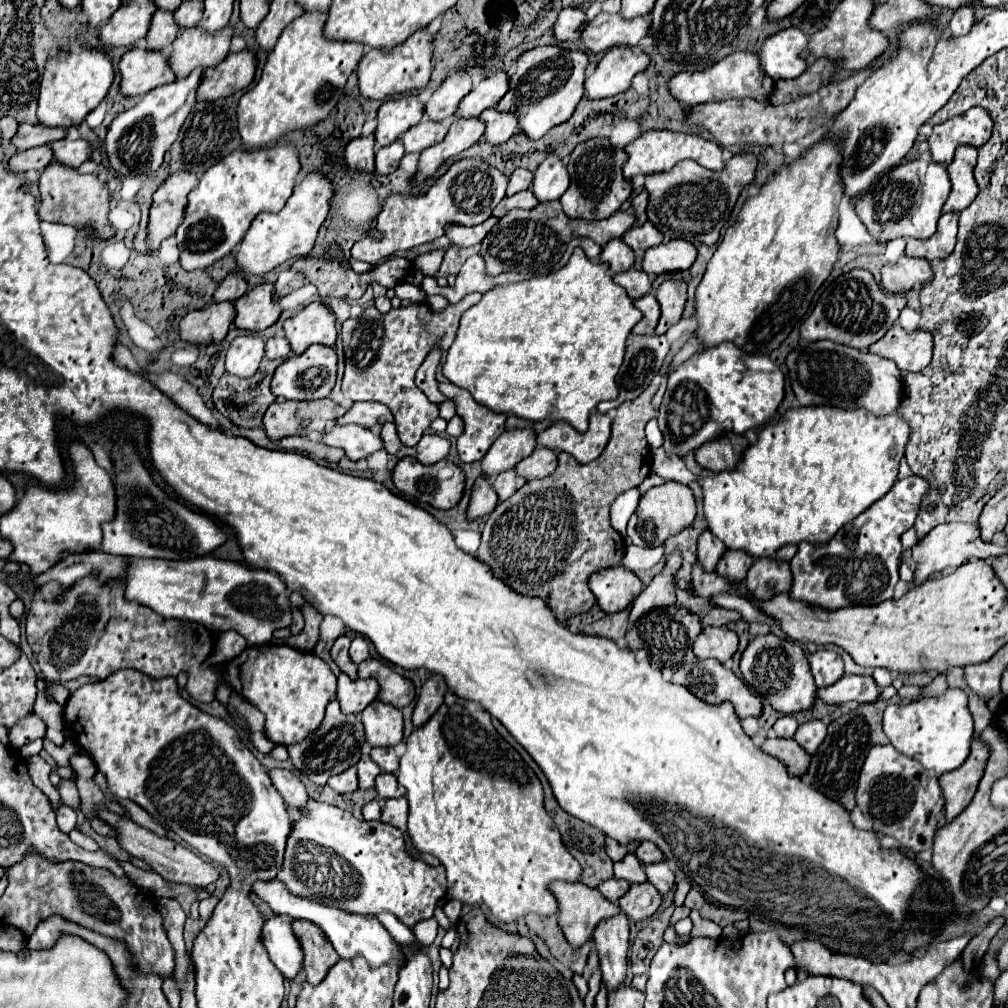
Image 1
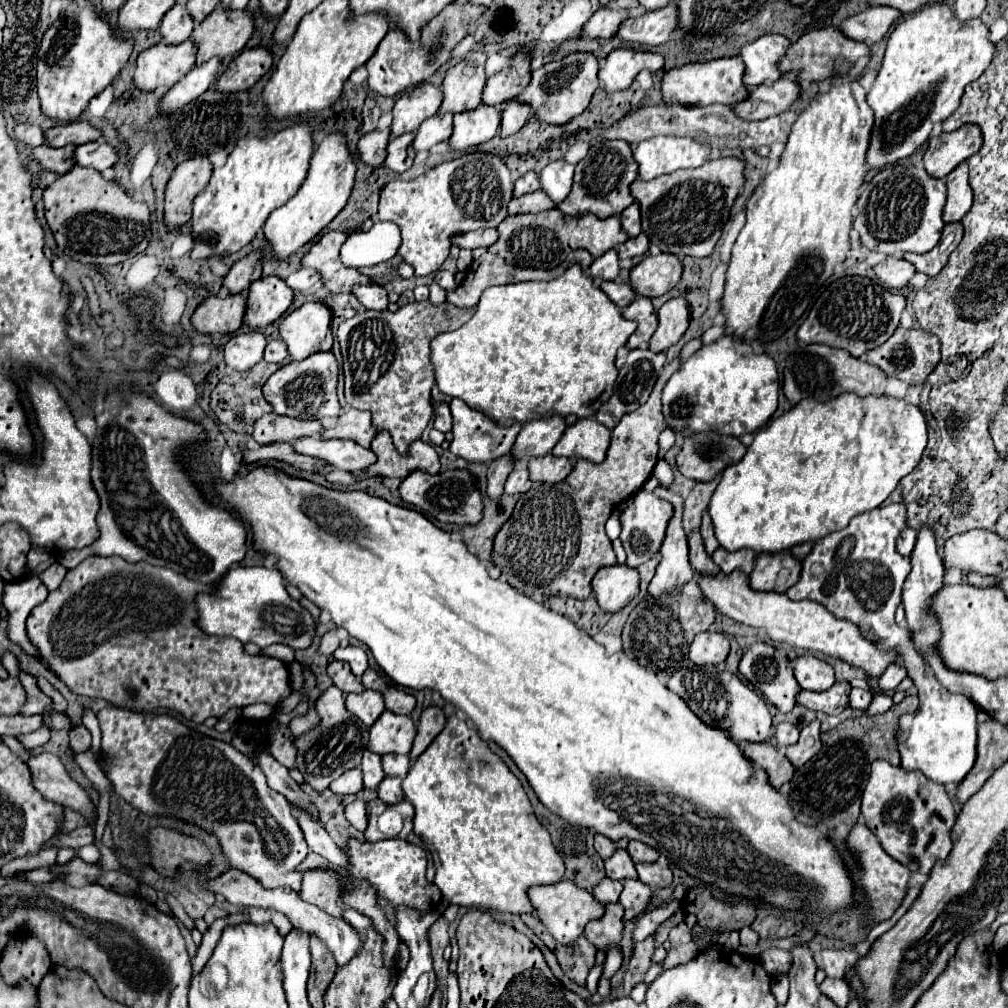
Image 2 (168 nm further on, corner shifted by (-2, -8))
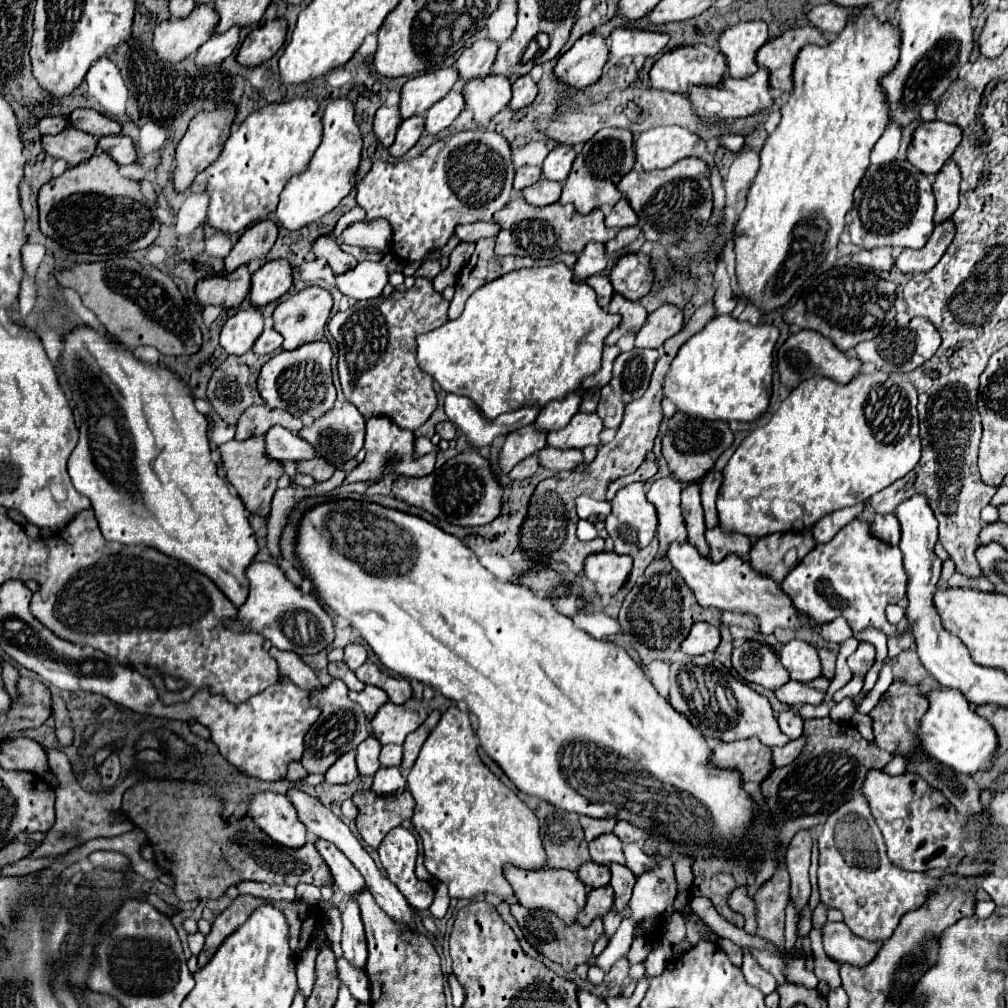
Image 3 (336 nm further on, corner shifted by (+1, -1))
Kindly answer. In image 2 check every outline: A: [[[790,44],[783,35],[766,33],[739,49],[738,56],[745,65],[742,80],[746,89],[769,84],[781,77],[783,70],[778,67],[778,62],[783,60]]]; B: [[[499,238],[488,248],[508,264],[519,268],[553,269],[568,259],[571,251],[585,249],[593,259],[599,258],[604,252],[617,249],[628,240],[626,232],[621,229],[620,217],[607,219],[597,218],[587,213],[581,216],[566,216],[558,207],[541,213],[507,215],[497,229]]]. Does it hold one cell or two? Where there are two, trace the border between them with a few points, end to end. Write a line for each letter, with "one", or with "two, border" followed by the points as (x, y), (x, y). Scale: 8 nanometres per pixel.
A: one
B: one

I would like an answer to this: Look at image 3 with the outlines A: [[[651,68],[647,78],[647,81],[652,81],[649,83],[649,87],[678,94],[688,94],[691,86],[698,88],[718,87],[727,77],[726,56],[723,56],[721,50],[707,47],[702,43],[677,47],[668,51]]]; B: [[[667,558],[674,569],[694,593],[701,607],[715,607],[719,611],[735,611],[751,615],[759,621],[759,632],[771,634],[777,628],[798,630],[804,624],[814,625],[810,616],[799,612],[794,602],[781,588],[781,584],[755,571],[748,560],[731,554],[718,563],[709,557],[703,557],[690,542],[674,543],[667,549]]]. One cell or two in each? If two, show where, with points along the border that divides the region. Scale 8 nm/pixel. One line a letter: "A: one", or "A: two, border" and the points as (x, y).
A: one
B: one

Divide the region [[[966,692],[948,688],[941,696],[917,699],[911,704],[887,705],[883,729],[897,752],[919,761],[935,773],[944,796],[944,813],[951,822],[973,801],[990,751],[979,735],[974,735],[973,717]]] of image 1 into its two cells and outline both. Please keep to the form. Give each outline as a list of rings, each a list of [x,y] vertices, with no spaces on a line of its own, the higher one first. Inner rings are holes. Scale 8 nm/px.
[[[948,688],[941,696],[917,699],[911,704],[887,705],[883,729],[897,752],[919,761],[937,777],[962,766],[970,753],[974,738],[973,717],[969,710],[966,692]]]
[[[974,735],[970,753],[962,766],[938,777],[944,796],[944,813],[947,823],[951,822],[973,801],[983,776],[990,751],[979,735]]]

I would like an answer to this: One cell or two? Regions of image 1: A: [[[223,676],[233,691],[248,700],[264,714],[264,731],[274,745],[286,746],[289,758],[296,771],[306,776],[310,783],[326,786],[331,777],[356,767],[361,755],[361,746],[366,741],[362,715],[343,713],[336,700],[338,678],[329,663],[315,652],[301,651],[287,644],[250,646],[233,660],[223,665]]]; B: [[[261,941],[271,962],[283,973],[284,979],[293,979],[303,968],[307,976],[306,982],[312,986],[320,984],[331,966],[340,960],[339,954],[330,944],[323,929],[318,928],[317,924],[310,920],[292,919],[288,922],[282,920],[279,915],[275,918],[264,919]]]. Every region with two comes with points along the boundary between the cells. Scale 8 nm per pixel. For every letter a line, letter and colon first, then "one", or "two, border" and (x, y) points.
A: two, border (335, 699), (326, 707), (322, 721), (313, 731), (300, 742), (290, 743), (286, 747)
B: two, border (290, 921), (290, 926), (303, 954), (302, 967)

